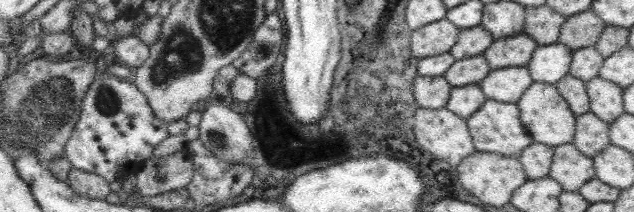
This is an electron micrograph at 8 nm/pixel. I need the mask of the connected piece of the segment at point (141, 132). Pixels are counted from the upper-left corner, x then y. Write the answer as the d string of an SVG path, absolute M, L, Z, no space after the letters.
M105 74L96 78L82 99L78 122L72 136L64 147L64 157L73 168L103 176L109 183L128 177L140 171L143 163L153 157L153 150L168 134L168 122L158 120L148 104L146 96L133 84L132 80L119 79Z

